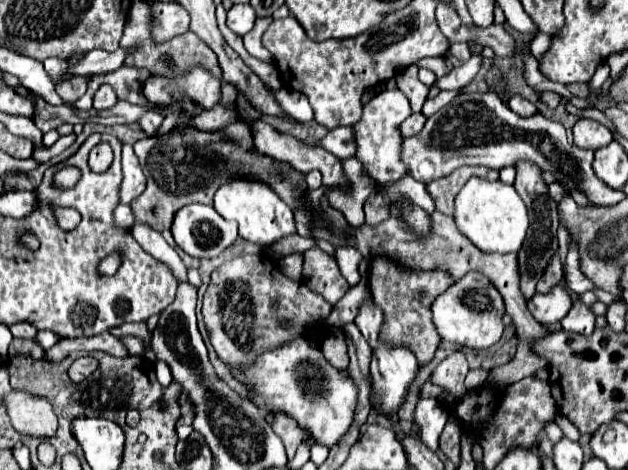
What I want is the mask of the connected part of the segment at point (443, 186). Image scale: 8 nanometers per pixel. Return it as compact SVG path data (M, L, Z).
M462 166L454 170L454 174L448 174L446 178L438 178L426 184L426 190L432 196L436 210L450 214L450 218L454 218L454 198L458 190L462 190L462 186L472 176L478 176L484 180L498 180L498 170L490 170L486 166Z

